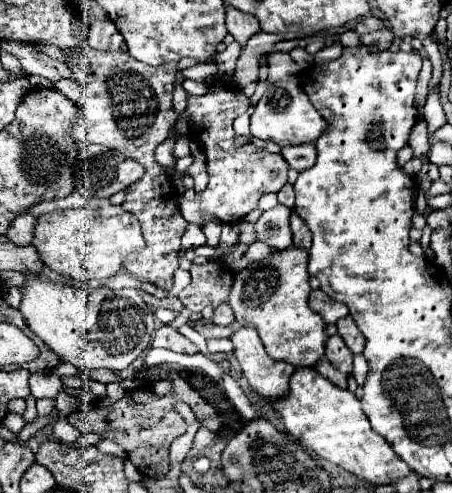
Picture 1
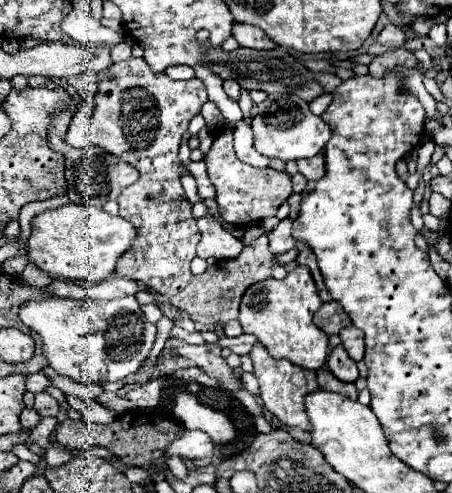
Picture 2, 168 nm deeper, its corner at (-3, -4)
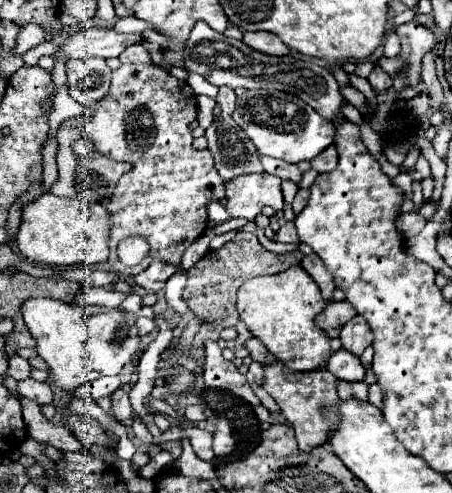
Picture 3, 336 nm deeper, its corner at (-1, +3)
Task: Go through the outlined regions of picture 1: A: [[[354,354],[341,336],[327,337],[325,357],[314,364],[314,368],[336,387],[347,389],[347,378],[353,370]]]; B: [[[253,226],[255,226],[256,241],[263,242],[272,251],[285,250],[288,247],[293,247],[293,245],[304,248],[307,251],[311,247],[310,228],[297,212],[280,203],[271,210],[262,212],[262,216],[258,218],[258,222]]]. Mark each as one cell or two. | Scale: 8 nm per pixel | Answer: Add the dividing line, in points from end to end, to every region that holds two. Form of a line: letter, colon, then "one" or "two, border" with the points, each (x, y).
A: two, border (325, 356), (339, 371), (347, 375)
B: two, border (292, 210), (289, 219), (293, 244)

